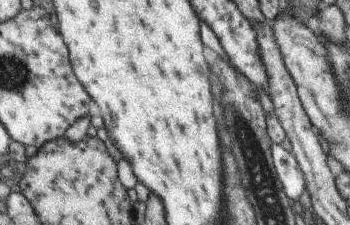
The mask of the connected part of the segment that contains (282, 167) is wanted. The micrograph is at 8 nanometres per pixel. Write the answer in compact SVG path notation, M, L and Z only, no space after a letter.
M274 144L271 145L271 159L283 193L290 201L297 202L305 188L302 173L294 157L281 146Z

